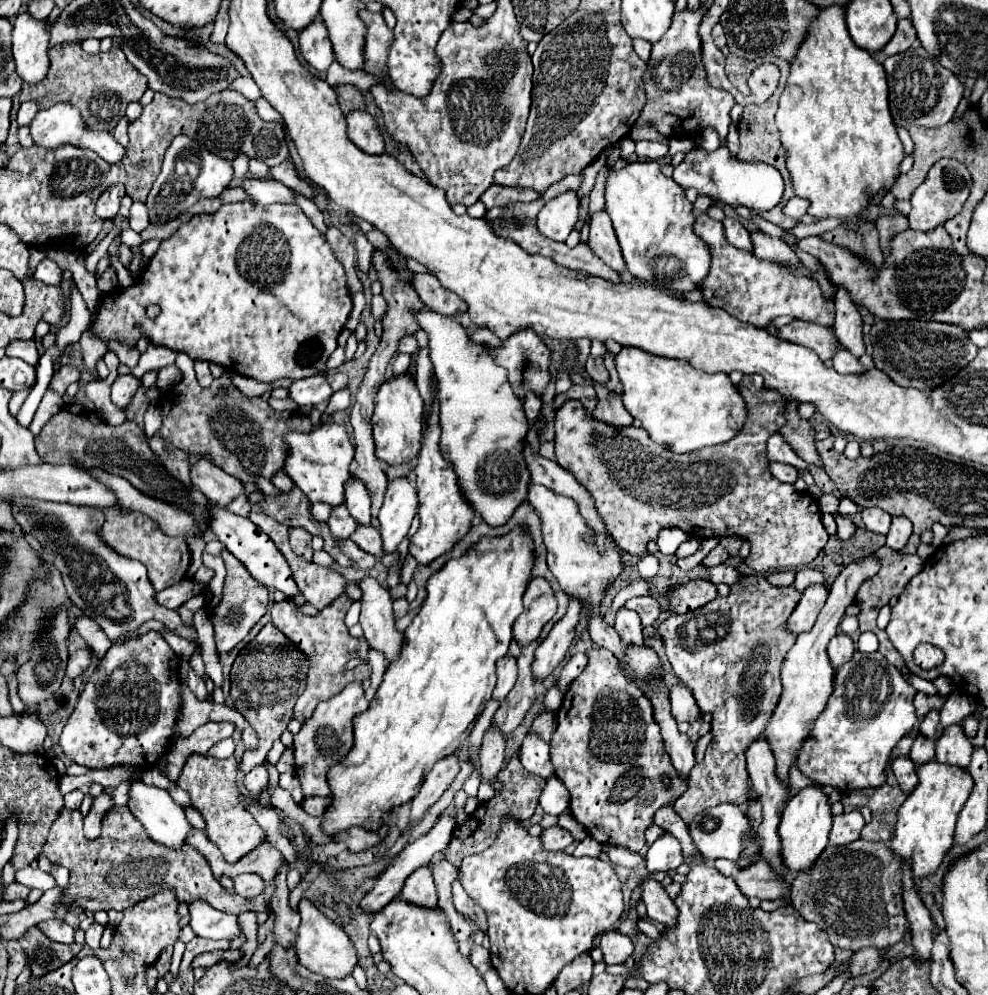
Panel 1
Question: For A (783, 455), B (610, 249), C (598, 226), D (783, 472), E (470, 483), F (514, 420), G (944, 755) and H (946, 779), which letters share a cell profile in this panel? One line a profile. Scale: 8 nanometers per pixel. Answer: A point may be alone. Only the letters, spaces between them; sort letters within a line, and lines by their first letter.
A
B C
D
E F
G
H

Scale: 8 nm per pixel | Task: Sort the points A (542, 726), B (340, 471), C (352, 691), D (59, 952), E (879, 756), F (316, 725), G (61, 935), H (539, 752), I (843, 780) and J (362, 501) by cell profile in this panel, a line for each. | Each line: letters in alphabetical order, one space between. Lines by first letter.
A
B
C F
D
E I
G
H
J

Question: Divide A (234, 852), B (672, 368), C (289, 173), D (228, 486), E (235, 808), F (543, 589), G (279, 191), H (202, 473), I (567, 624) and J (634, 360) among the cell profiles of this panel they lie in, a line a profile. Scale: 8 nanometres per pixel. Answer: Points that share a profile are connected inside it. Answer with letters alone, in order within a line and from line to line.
A E
B J
C
D H
F
G
I

